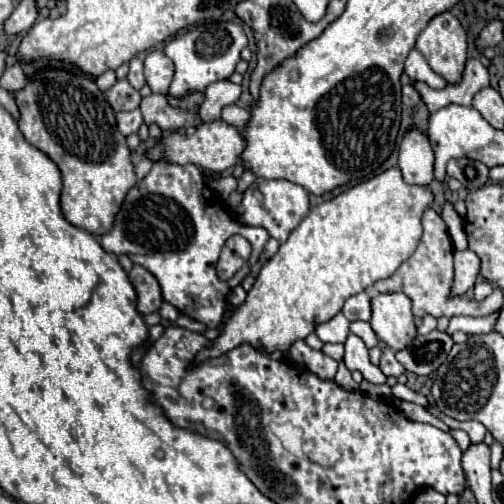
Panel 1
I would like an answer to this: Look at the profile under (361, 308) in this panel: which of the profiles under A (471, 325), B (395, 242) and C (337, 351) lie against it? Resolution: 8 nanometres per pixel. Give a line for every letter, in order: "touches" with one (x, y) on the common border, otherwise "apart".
A: apart
B: touches (352, 295)
C: apart

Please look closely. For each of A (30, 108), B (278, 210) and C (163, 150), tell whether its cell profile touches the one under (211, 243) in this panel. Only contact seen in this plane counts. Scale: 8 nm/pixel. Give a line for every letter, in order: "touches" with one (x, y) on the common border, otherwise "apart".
A: touches (118, 210)
B: touches (253, 225)
C: touches (181, 164)

